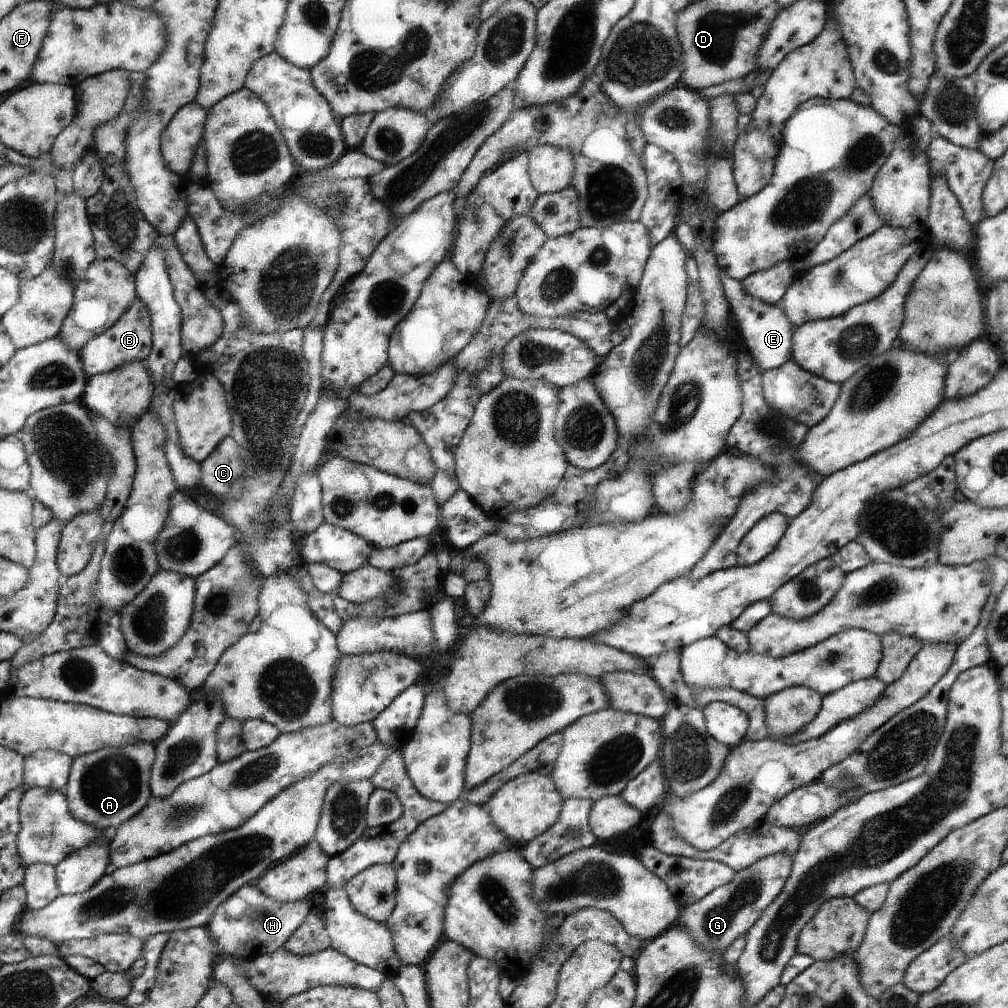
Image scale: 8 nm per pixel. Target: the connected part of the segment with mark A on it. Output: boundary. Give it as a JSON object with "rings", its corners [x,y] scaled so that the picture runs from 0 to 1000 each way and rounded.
{"rings":[[[141,736],[122,741],[103,741],[94,747],[75,751],[70,775],[64,784],[71,808],[81,815],[101,823],[118,822],[149,794],[150,760],[153,738]]]}

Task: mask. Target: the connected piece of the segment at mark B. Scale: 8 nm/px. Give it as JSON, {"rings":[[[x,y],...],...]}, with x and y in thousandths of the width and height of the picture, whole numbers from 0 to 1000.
{"rings":[[[136,296],[111,325],[92,335],[85,345],[82,345],[81,352],[86,369],[92,374],[133,358],[145,358],[151,345],[153,336],[150,334],[150,309],[146,307],[141,297]]]}

